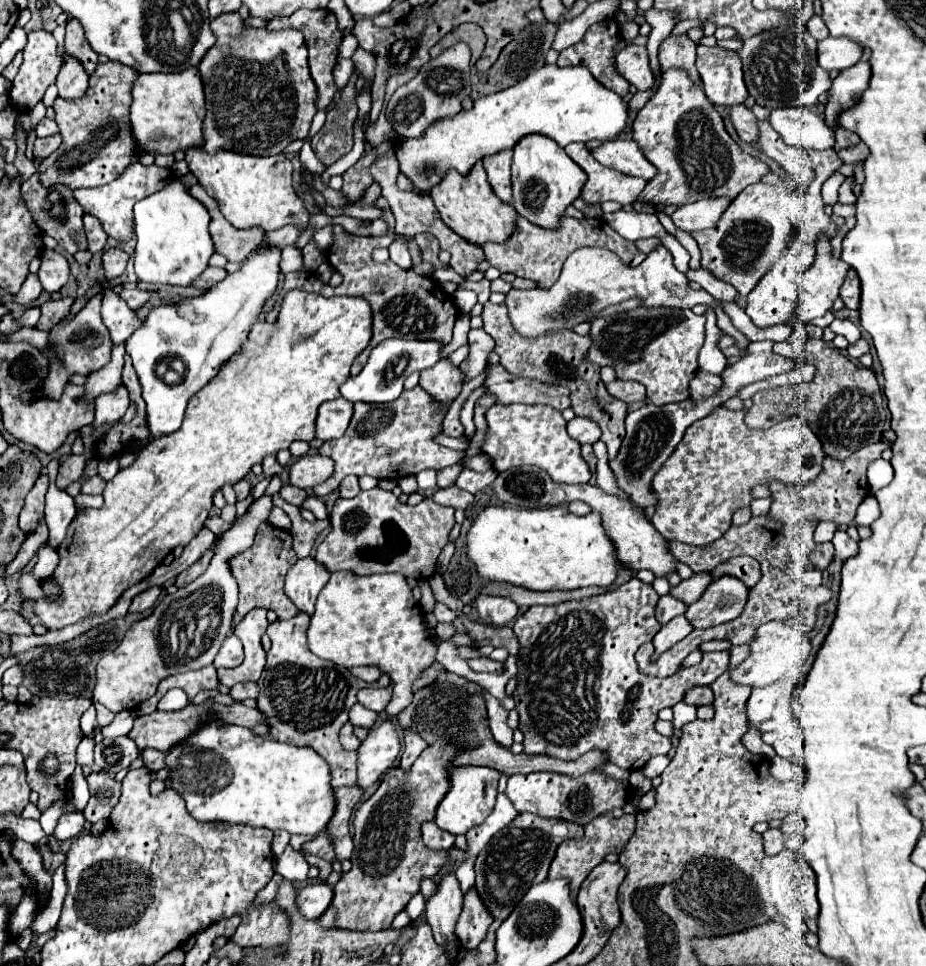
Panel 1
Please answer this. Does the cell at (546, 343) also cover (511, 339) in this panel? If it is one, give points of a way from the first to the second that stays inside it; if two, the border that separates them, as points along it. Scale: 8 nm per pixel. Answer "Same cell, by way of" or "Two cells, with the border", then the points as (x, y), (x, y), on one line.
Same cell, by way of (528, 343)

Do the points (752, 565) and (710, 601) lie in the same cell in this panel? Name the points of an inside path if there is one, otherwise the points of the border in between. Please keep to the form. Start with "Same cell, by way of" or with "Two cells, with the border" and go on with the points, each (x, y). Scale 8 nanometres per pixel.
Two cells, with the border (712, 581), (718, 580), (723, 576), (734, 576), (735, 578), (741, 580), (741, 582), (745, 584), (745, 586), (747, 586), (748, 589), (750, 589)

